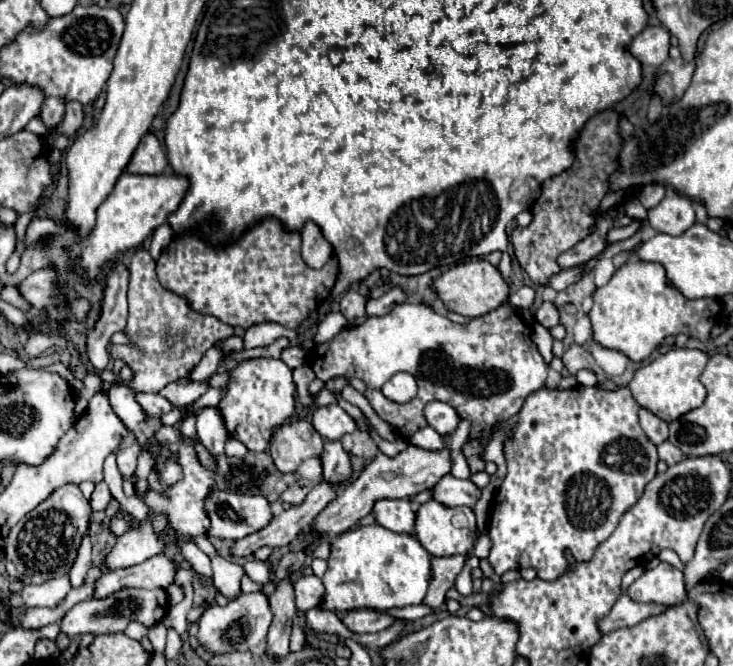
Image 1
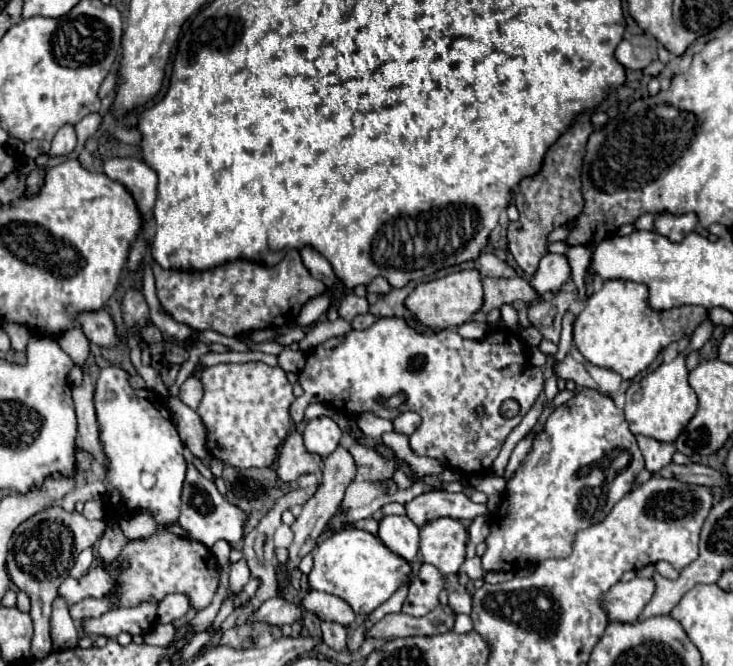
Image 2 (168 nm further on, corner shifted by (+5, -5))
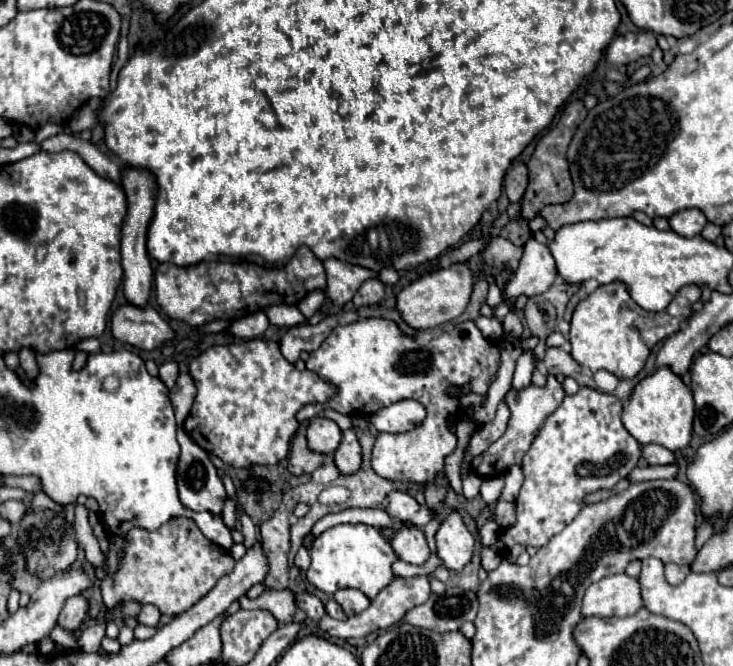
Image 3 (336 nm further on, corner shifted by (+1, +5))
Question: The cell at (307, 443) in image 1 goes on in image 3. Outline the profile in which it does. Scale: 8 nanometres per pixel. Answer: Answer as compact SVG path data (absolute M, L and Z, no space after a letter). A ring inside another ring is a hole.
M297 434L291 442L291 454L289 454L289 472L295 476L311 474L315 468L323 464L323 456L309 450L305 436Z

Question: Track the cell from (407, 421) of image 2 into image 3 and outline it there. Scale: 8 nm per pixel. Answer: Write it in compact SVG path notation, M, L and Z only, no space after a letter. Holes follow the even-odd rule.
M399 400L389 408L381 408L371 418L371 424L377 432L401 434L413 430L425 420L425 408L417 400Z

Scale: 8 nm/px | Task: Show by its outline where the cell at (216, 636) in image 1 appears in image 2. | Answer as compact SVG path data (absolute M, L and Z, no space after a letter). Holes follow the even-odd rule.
M271 598L263 602L263 606L259 606L259 610L255 610L249 616L249 622L265 622L269 626L283 626L283 624L293 624L295 620L301 620L301 614L303 610L299 606L293 606L283 598Z

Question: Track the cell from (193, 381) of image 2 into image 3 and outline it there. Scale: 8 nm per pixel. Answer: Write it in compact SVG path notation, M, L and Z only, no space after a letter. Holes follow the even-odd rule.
M179 374L177 378L177 384L173 386L173 390L169 392L169 398L171 398L171 404L175 408L175 418L177 418L177 426L183 424L183 420L187 418L189 410L191 410L191 404L195 400L195 384L191 380L189 374Z

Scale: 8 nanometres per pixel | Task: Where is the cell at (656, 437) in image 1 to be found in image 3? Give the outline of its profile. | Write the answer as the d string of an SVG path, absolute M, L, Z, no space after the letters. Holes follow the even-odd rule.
M647 444L647 446L643 446L643 458L645 458L645 462L651 464L651 466L665 466L665 464L673 464L673 462L675 462L673 452L669 452L667 448L657 446L657 444Z

